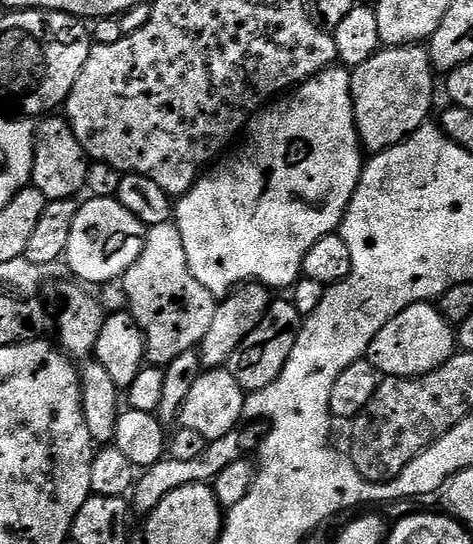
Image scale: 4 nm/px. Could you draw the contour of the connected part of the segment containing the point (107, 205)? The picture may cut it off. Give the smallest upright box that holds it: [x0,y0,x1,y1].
[66,196,146,285]

